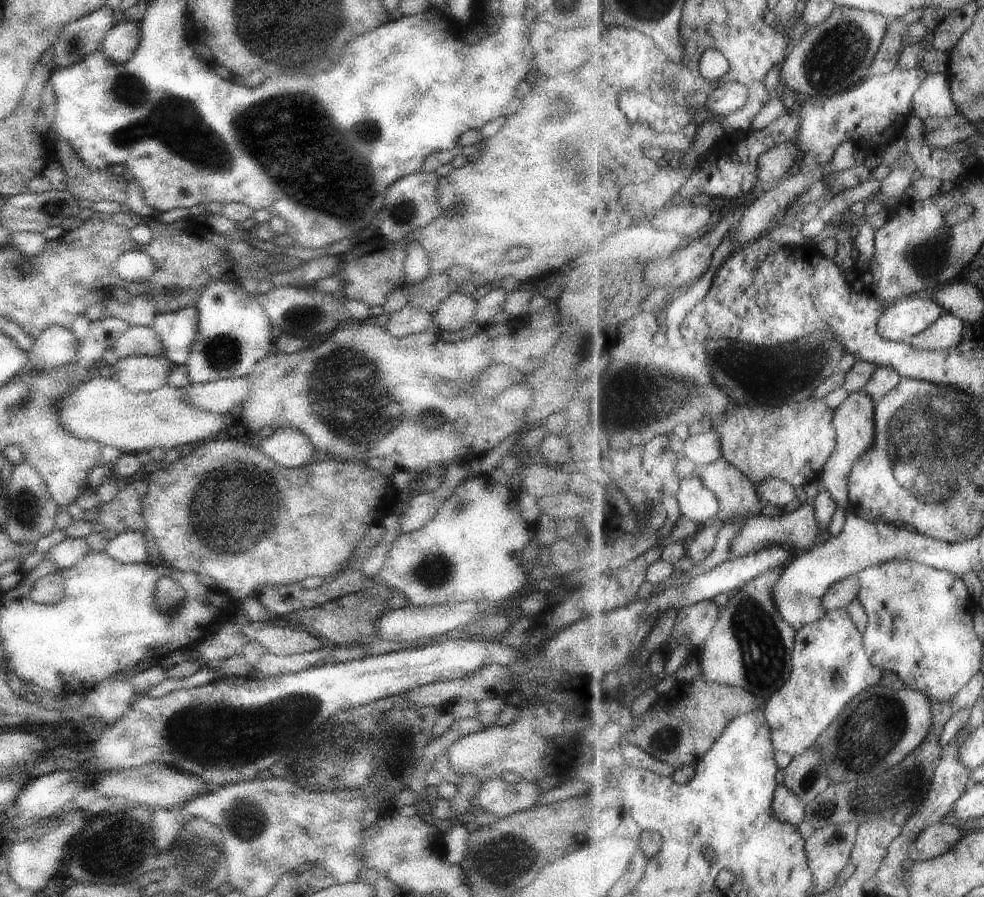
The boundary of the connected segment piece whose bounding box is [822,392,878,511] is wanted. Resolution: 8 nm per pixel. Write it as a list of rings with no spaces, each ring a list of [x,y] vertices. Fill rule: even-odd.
[[[857,392],[850,396],[850,400],[846,400],[846,404],[842,404],[834,411],[833,423],[838,431],[838,446],[823,473],[822,483],[824,490],[828,490],[829,494],[834,496],[838,507],[844,510],[849,511],[851,508],[848,484],[850,484],[850,474],[854,470],[854,464],[862,460],[862,456],[866,456],[876,446],[876,438],[878,438],[877,403],[868,392],[866,394]]]

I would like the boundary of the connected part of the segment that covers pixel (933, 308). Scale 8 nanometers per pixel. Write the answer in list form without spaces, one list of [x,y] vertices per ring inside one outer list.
[[[910,296],[887,305],[879,323],[878,334],[896,342],[908,342],[913,336],[933,327],[948,313],[938,302]]]

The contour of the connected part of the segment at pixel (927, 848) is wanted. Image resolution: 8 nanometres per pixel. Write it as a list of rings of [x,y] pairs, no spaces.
[[[934,824],[926,832],[922,832],[920,838],[914,842],[910,858],[918,862],[938,858],[950,852],[960,840],[964,840],[965,835],[963,829],[952,824]]]

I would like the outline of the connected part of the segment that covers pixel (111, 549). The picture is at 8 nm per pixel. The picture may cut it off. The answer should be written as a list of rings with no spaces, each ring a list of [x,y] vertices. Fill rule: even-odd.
[[[132,530],[112,535],[105,551],[118,562],[146,562],[151,554],[151,550],[147,547],[147,537]]]

